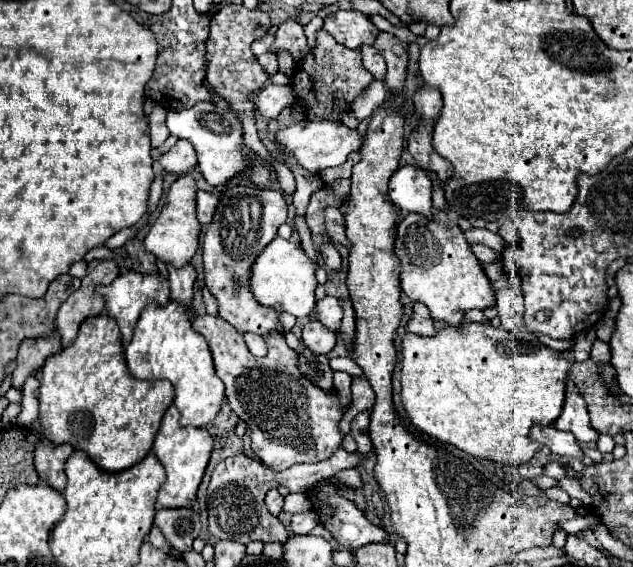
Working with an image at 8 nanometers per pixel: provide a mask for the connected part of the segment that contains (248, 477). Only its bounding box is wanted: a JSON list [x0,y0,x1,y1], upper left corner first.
[207,448,361,544]

